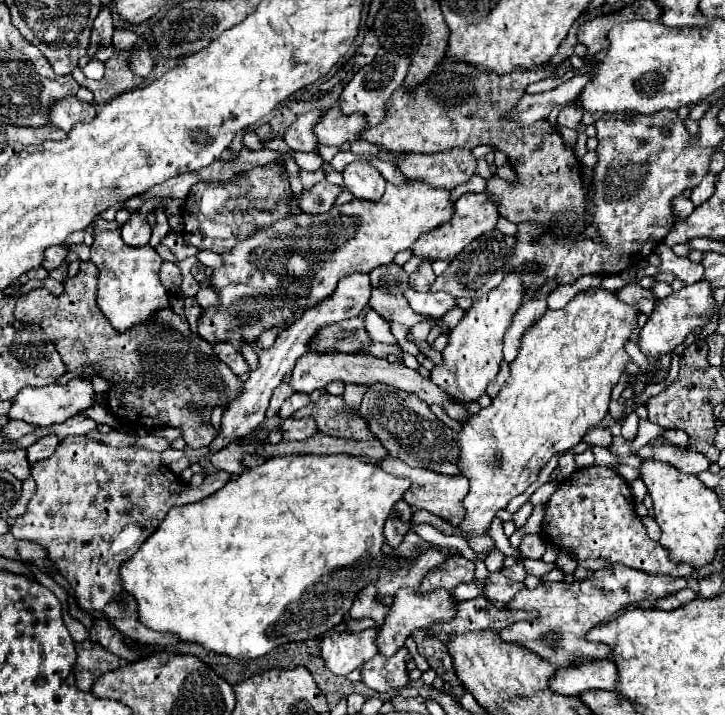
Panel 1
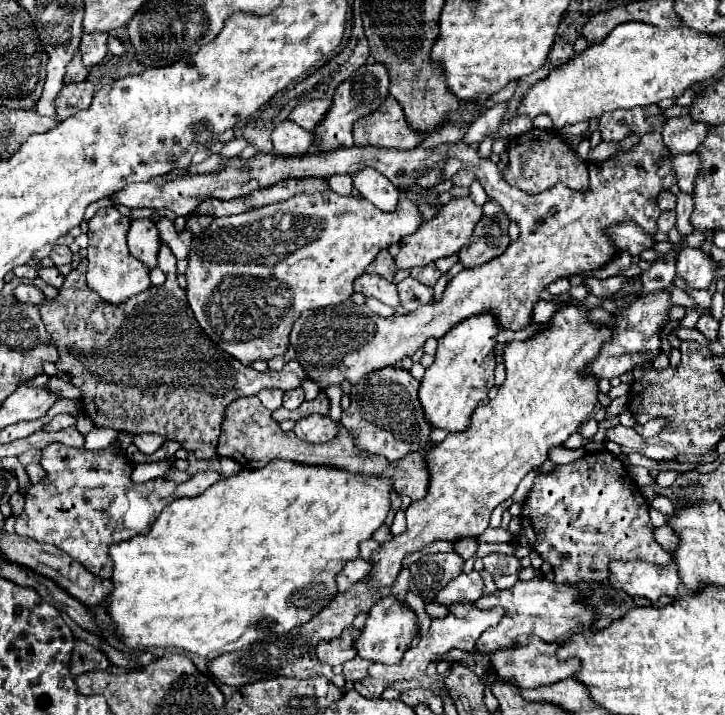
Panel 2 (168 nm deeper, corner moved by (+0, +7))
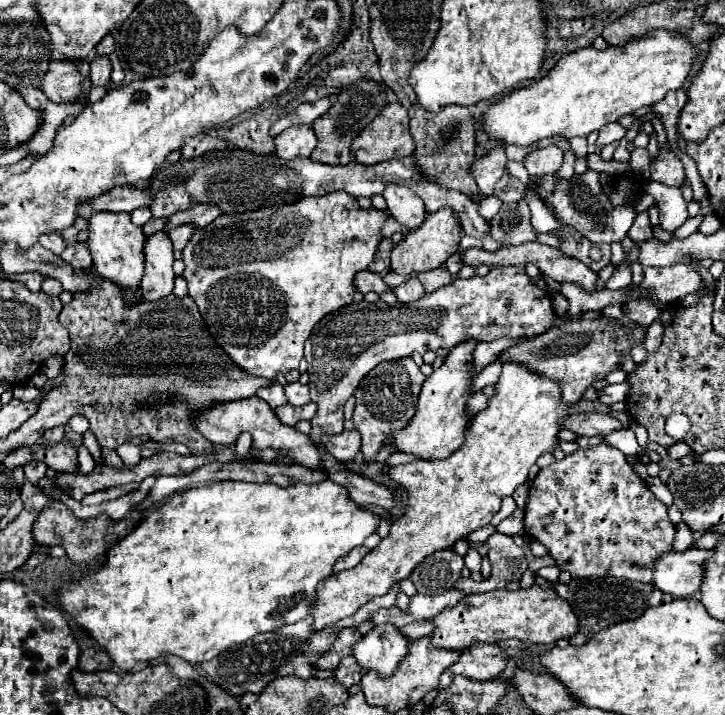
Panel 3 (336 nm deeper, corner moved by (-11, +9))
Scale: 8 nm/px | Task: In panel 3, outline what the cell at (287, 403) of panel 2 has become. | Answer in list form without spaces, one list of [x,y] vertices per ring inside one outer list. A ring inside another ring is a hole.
[[[288,383],[284,387],[286,391],[286,397],[288,397],[288,403],[292,405],[306,405],[310,401],[310,395],[308,395],[308,387],[302,385],[302,383]]]

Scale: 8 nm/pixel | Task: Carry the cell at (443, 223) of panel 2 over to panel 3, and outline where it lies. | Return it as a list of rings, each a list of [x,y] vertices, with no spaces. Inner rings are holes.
[[[446,207],[446,209],[440,209],[436,213],[430,213],[424,219],[424,223],[418,227],[418,231],[410,231],[400,243],[396,243],[392,247],[392,255],[390,255],[392,273],[412,275],[412,273],[430,271],[432,267],[444,265],[446,259],[458,251],[460,235],[462,235],[462,229],[460,229],[460,223],[456,221],[452,209]]]

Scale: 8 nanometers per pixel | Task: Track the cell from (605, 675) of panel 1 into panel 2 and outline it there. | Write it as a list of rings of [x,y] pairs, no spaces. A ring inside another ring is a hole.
[[[519,637],[515,649],[493,653],[491,667],[497,671],[499,677],[511,679],[511,681],[515,681],[515,685],[519,685],[523,689],[535,689],[541,685],[551,685],[555,681],[575,677],[575,673],[581,669],[581,661],[577,657],[571,657],[567,661],[559,661],[557,659],[559,649],[561,649],[561,645],[541,641],[539,637]]]

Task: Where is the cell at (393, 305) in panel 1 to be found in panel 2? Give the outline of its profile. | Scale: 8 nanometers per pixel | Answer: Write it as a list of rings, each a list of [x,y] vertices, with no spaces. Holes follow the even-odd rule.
[[[363,273],[361,277],[355,279],[353,289],[357,293],[363,293],[365,297],[375,297],[375,299],[379,299],[381,303],[385,303],[389,307],[399,307],[401,305],[397,285],[387,281],[387,279],[383,279],[383,277],[379,277],[379,275]]]

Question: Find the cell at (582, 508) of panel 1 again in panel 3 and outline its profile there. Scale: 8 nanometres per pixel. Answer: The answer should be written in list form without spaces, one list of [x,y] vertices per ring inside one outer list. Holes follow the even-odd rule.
[[[602,441],[598,447],[578,449],[560,461],[538,471],[536,479],[530,483],[526,507],[524,507],[524,529],[526,533],[540,541],[556,565],[568,571],[572,579],[590,575],[612,575],[622,579],[632,579],[640,583],[652,583],[654,563],[662,553],[672,551],[674,525],[666,515],[666,505],[650,491],[646,481],[642,481],[626,455],[616,447]]]

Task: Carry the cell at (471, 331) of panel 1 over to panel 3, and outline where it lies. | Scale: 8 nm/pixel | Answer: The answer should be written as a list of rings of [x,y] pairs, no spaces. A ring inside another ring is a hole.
[[[460,343],[460,347],[454,347],[444,365],[436,369],[422,385],[416,413],[410,419],[408,427],[392,431],[392,447],[398,453],[410,453],[418,459],[424,461],[438,461],[446,459],[452,455],[460,445],[464,437],[464,427],[468,423],[468,417],[464,413],[466,401],[470,399],[470,383],[472,383],[472,373],[470,373],[470,363],[472,363],[472,351],[476,343]]]

